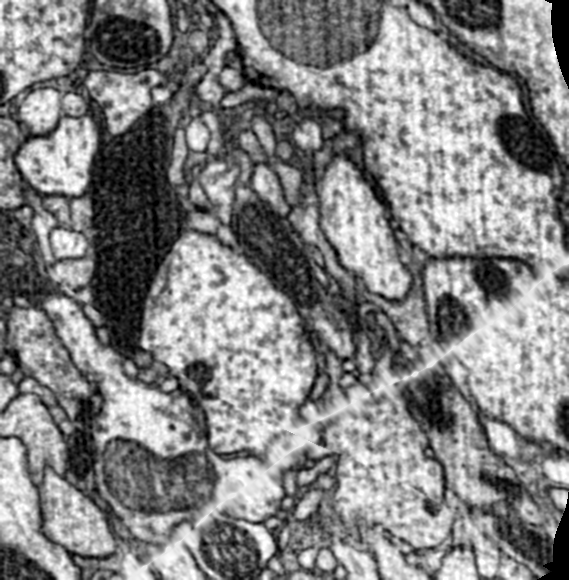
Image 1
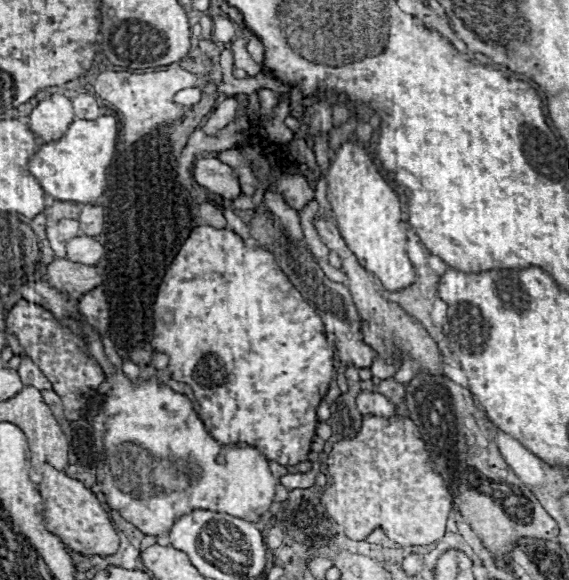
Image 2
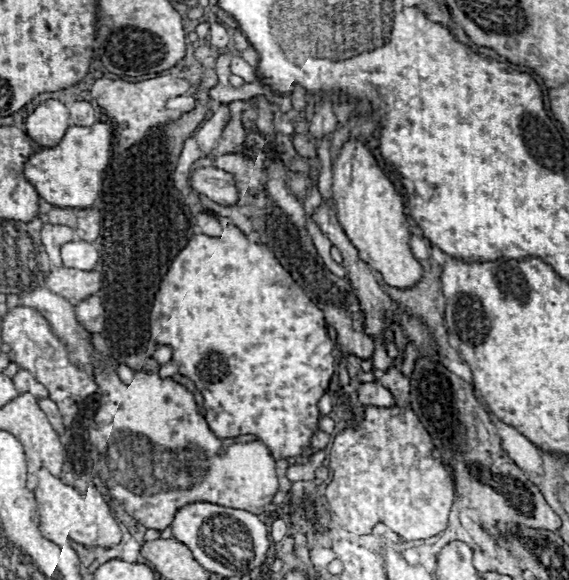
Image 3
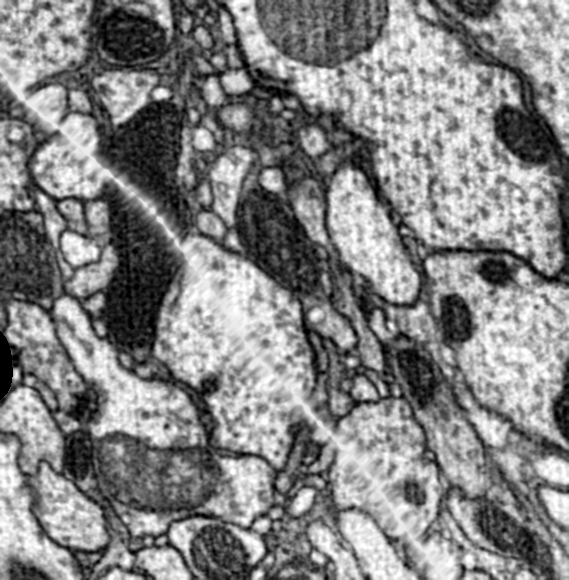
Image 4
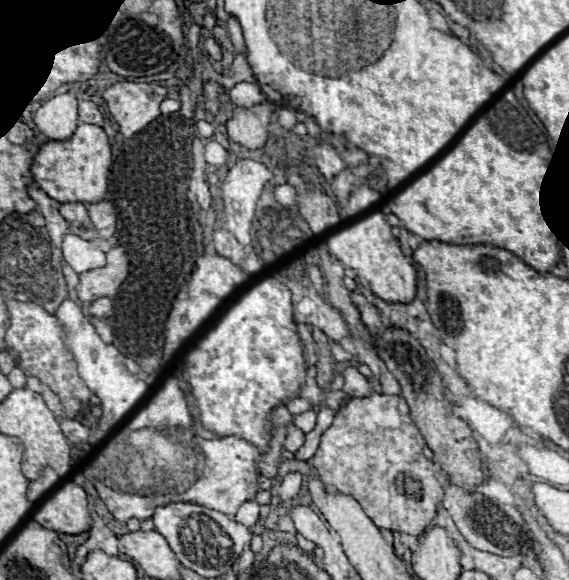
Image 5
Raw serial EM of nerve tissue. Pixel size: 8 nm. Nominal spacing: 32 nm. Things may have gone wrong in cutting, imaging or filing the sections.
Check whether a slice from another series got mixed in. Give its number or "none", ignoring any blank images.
none

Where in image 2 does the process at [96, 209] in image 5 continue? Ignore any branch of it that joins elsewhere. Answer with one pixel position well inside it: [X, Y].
[92, 220]

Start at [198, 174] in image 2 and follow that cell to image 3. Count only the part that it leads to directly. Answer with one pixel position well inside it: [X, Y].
[220, 187]

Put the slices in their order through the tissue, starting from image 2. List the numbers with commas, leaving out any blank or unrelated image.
2, 3, 1, 4, 5

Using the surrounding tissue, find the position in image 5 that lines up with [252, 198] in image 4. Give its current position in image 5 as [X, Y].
[267, 215]

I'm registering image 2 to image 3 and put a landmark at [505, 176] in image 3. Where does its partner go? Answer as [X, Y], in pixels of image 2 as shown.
[502, 183]

